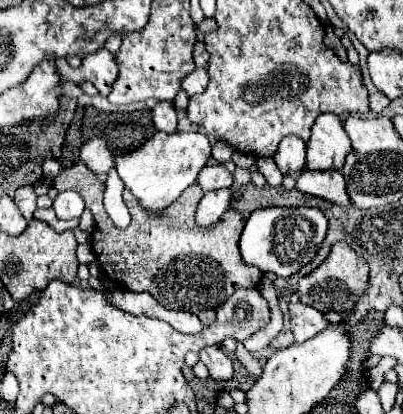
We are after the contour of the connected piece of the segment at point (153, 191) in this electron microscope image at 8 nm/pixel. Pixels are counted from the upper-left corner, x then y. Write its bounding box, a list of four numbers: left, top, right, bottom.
[115,132,211,211]

